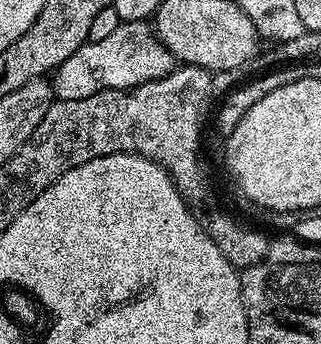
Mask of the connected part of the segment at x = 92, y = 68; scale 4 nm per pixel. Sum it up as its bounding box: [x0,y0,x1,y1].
[50,22,174,100]

